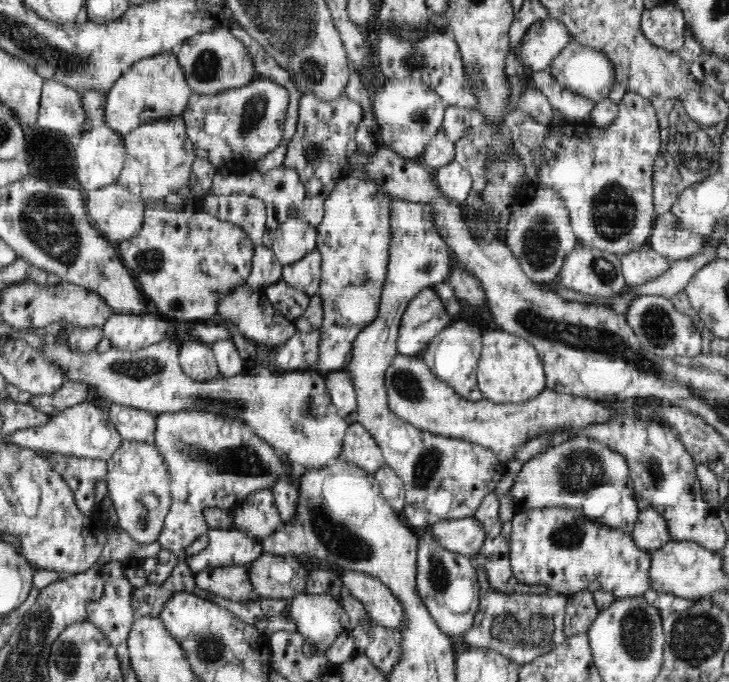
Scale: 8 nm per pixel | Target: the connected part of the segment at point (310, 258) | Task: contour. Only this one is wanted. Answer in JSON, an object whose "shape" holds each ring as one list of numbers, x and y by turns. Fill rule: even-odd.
{"shape":[[317,248,301,260,283,266,282,281,302,290,312,300,319,293,322,254]]}

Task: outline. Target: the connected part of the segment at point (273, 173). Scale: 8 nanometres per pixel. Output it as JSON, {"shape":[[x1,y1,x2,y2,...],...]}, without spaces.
{"shape":[[284,165,268,170,266,174,254,168,239,172,217,171,213,176,210,194,218,196,233,196,237,194,255,196,266,205,266,231,263,237,264,247,270,249,278,228,293,214,297,214,305,199,305,188,299,174,293,168]]}

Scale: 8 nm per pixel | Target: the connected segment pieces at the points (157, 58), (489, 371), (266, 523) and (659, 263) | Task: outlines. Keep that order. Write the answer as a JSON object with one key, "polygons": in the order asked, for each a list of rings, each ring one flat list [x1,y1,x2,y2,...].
{"polygons":[[[176,51,160,53,139,61,120,75,107,93,104,122,126,136,132,129,161,117,182,115,194,92,188,85]],[[506,331,483,333,477,367,479,389,496,404,520,404,536,399,546,388,546,376,539,352,527,340]],[[272,490,256,491,248,496,243,502,234,509,233,524,238,531,247,533,248,536,259,540,268,539,279,530,281,522,280,512,276,509,275,498]],[[650,246,620,256,622,273,629,288,658,279,671,268,671,260,655,252]]]}

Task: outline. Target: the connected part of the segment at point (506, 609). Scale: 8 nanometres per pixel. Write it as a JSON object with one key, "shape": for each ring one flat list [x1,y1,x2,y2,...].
{"shape":[[484,567,477,568,479,606,472,626,463,634,464,644,470,648,491,648,503,653,508,660,525,666,532,660,555,651,567,638,563,633,563,620,567,597,565,595,529,593,503,593,488,583]]}

